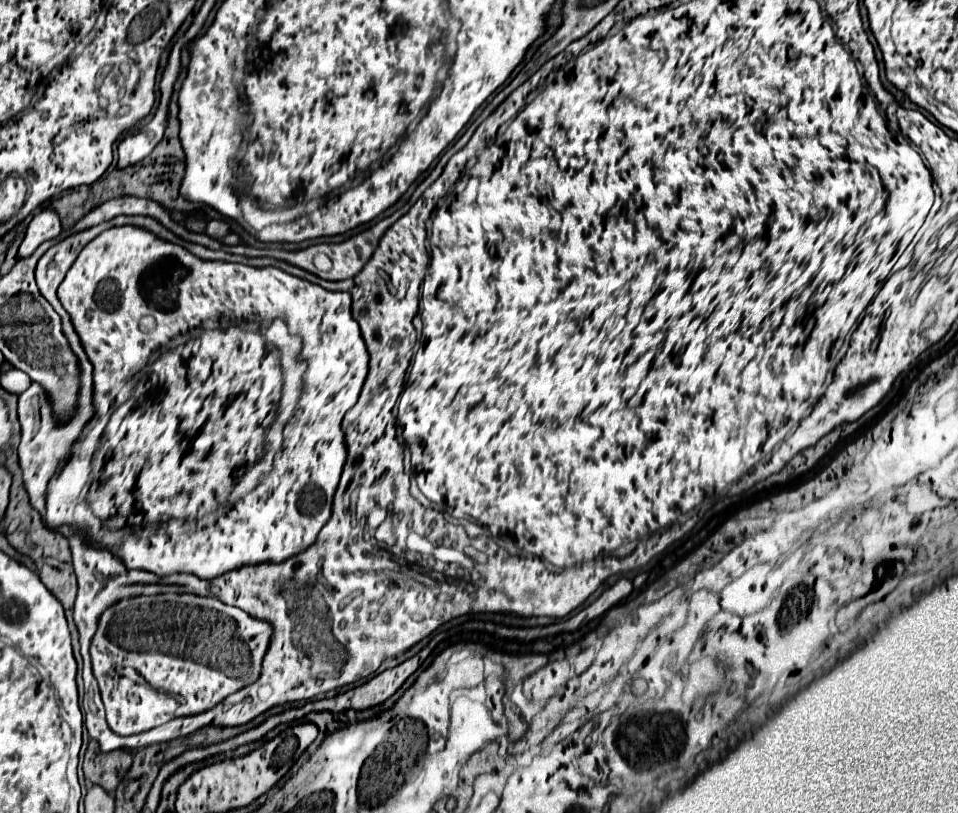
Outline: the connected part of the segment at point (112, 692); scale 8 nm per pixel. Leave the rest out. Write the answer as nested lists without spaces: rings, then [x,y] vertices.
[[[157,594],[121,600],[103,612],[99,630],[91,642],[93,674],[99,682],[109,728],[121,736],[131,736],[135,732],[161,726],[177,716],[213,708],[223,696],[259,678],[269,638],[271,626],[267,622],[255,620],[235,606],[225,606],[217,598],[201,598],[195,594]]]

